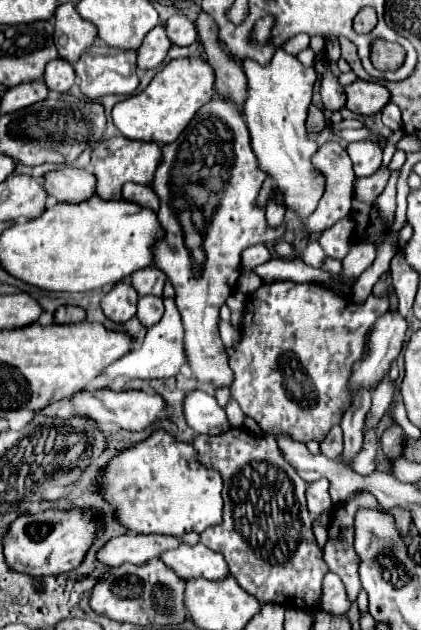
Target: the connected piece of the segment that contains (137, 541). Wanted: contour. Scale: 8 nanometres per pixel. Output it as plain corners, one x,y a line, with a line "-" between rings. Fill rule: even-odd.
188,532
182,538
176,536
162,536
162,534
124,534
118,538
112,538
100,552
98,560
108,566
120,566
124,562
142,566
152,558
160,558
166,550
174,550
180,544
198,544
198,534

